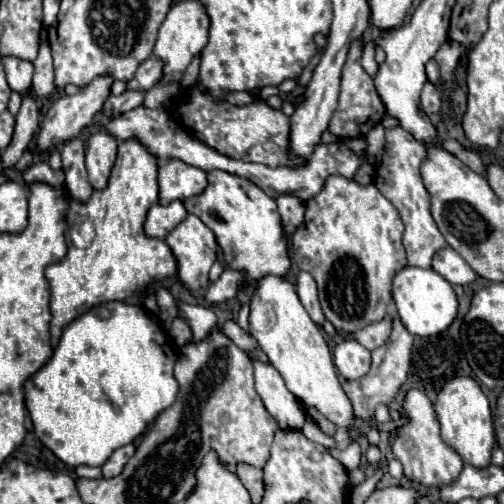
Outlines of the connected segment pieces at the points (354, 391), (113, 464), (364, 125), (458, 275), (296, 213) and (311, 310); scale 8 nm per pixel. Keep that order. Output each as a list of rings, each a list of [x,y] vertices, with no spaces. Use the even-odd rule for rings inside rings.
[[[393,312],[393,332],[391,332],[387,344],[375,348],[371,370],[359,380],[353,380],[353,382],[345,380],[343,382],[343,390],[351,398],[351,404],[355,408],[355,416],[357,418],[371,420],[373,412],[375,412],[375,406],[379,402],[381,404],[389,404],[395,398],[395,394],[399,392],[401,384],[405,382],[409,366],[411,366],[411,344],[413,344],[413,336],[407,332],[407,328],[403,328],[403,322]]]
[[[117,448],[117,450],[109,456],[109,460],[101,466],[103,478],[115,478],[115,476],[123,470],[123,466],[127,464],[127,460],[129,460],[129,456],[125,454],[125,450],[123,450],[123,448]]]
[[[353,40],[349,54],[347,54],[347,62],[343,66],[343,80],[341,80],[341,94],[339,94],[339,106],[333,112],[333,118],[329,122],[329,132],[335,134],[337,138],[353,138],[353,136],[365,136],[375,124],[379,124],[385,116],[385,106],[373,86],[373,78],[363,70],[363,66],[359,64],[361,60],[361,52],[363,52],[363,42],[361,40]]]
[[[449,246],[435,252],[433,270],[439,272],[451,284],[459,284],[459,286],[467,286],[467,284],[475,282],[475,278],[477,278],[477,274],[469,268],[469,264]]]
[[[283,194],[277,198],[277,206],[279,206],[279,214],[285,226],[285,232],[291,234],[301,222],[303,222],[303,214],[305,214],[305,204],[289,194]]]
[[[301,272],[301,274],[299,274],[299,278],[297,278],[297,296],[299,296],[301,304],[305,306],[307,314],[311,316],[311,320],[321,326],[321,324],[325,322],[325,316],[323,316],[321,306],[319,306],[315,278],[313,278],[309,272]]]

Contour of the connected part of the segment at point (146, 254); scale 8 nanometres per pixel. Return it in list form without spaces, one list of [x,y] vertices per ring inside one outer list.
[[[137,138],[119,144],[119,154],[105,190],[95,190],[85,204],[69,198],[69,224],[79,218],[89,218],[95,226],[95,238],[87,248],[75,248],[69,244],[65,258],[47,266],[45,270],[45,276],[51,284],[53,348],[59,344],[61,330],[71,320],[91,310],[95,304],[127,300],[139,290],[145,290],[151,282],[173,276],[177,272],[177,260],[165,240],[149,238],[143,232],[145,214],[157,200],[157,156],[153,156]]]

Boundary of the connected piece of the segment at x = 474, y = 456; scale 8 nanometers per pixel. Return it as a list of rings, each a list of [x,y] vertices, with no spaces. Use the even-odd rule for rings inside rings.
[[[455,376],[455,380],[447,380],[447,384],[443,384],[437,394],[435,412],[441,422],[443,440],[453,446],[467,464],[475,468],[489,466],[491,450],[495,446],[495,432],[489,400],[483,394],[481,386],[471,376]]]

